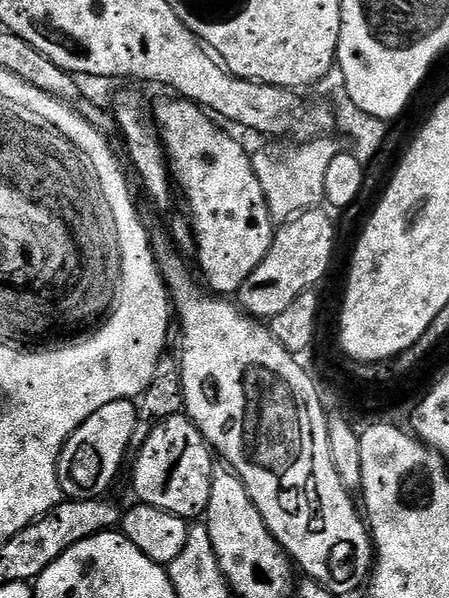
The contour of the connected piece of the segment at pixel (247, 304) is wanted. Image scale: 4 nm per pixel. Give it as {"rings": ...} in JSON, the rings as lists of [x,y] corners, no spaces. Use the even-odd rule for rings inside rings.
{"rings":[[[323,207],[310,208],[299,216],[293,216],[291,220],[283,221],[275,229],[270,250],[266,250],[266,258],[262,258],[254,274],[246,278],[238,293],[239,307],[249,316],[261,322],[271,322],[278,314],[282,314],[282,310],[289,308],[290,302],[294,302],[298,294],[315,289],[315,284],[327,274],[328,267],[332,264],[332,251],[336,248],[336,228],[327,214],[329,215]]]}

